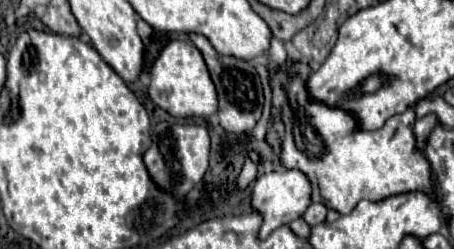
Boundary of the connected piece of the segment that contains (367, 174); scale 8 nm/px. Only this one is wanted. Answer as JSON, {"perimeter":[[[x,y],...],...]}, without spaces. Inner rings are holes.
{"perimeter":[[[295,61],[287,69],[279,65],[269,73],[269,83],[273,91],[273,113],[281,115],[285,125],[281,161],[287,169],[299,169],[309,177],[313,183],[313,201],[325,203],[327,209],[349,213],[361,199],[381,201],[407,191],[435,195],[429,161],[415,147],[413,107],[387,119],[381,129],[365,131],[351,111],[329,107],[309,95],[307,79],[311,71],[311,65],[303,61]],[[287,71],[295,75],[289,77]]]}

